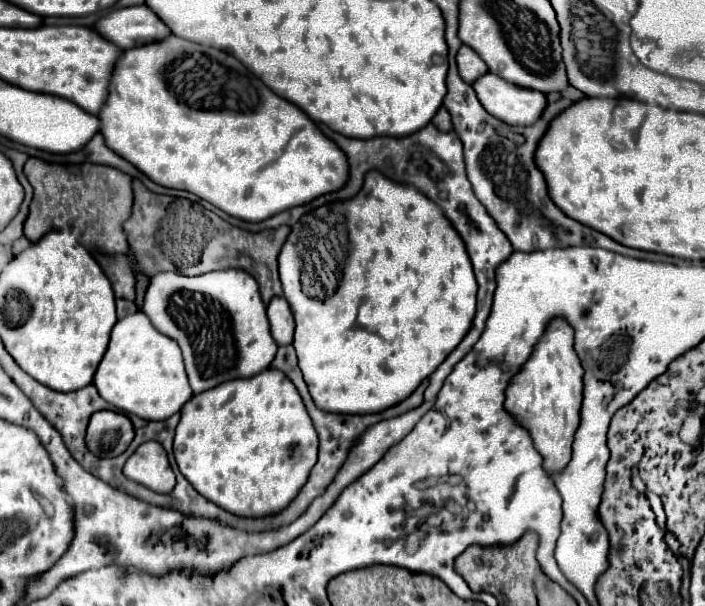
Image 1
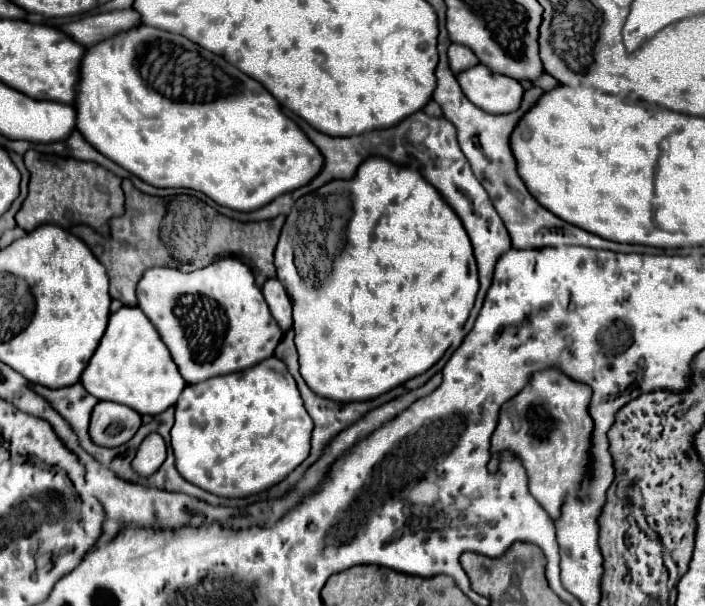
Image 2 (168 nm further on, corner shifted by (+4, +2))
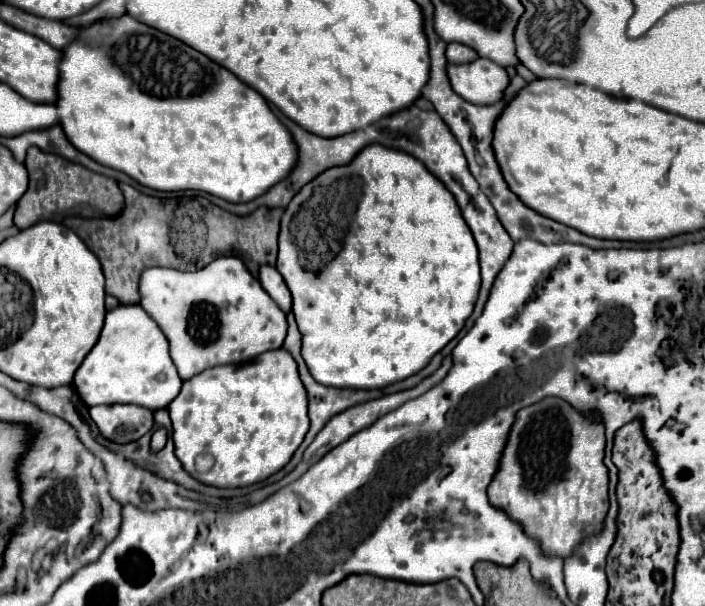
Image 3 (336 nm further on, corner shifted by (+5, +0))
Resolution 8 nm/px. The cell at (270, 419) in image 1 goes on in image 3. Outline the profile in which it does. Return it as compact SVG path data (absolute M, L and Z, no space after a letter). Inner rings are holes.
M284 348L260 354L254 362L214 366L212 370L204 370L204 374L196 374L196 378L184 382L180 394L168 406L168 412L172 418L172 438L178 460L196 480L216 488L240 488L266 480L288 464L310 426L308 394L300 382L296 360ZM203 462L212 462L211 468L201 468Z

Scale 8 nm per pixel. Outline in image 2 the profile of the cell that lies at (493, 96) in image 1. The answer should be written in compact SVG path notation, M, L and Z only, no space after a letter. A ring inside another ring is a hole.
M483 64L469 68L457 76L465 96L481 110L491 114L509 114L521 106L523 86L503 74L491 74Z

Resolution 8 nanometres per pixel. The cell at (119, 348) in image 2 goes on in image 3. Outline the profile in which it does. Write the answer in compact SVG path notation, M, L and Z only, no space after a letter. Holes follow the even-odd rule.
M120 304L106 312L102 334L96 342L96 346L86 354L84 362L74 374L74 386L80 396L80 400L86 406L98 406L98 404L138 404L146 406L150 410L166 408L180 392L182 378L178 376L178 370L168 354L168 340L164 332L158 328L158 324L146 314L146 310L140 304Z

